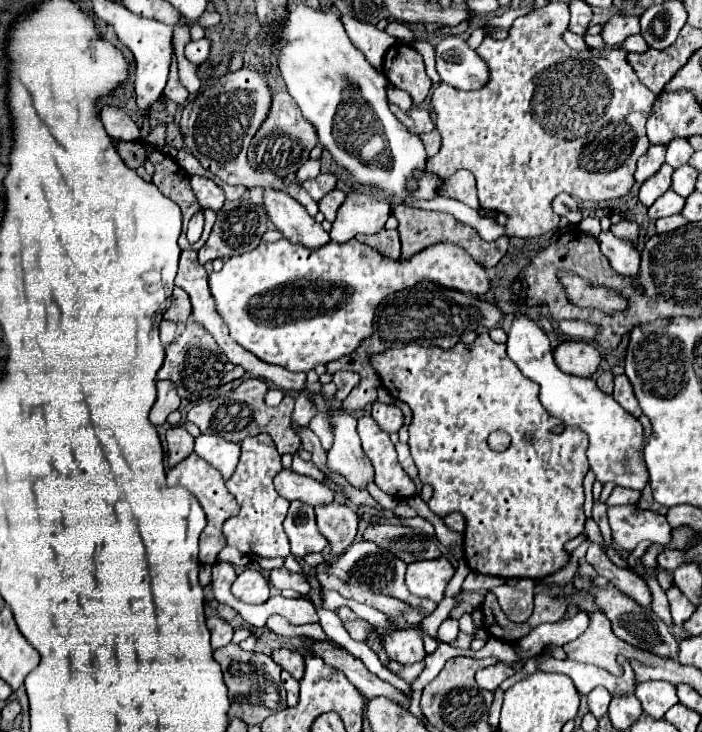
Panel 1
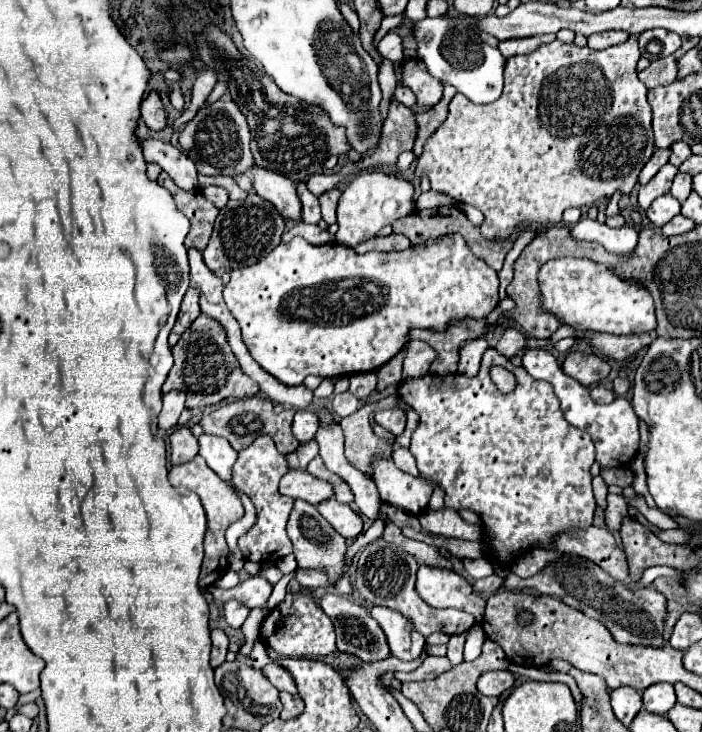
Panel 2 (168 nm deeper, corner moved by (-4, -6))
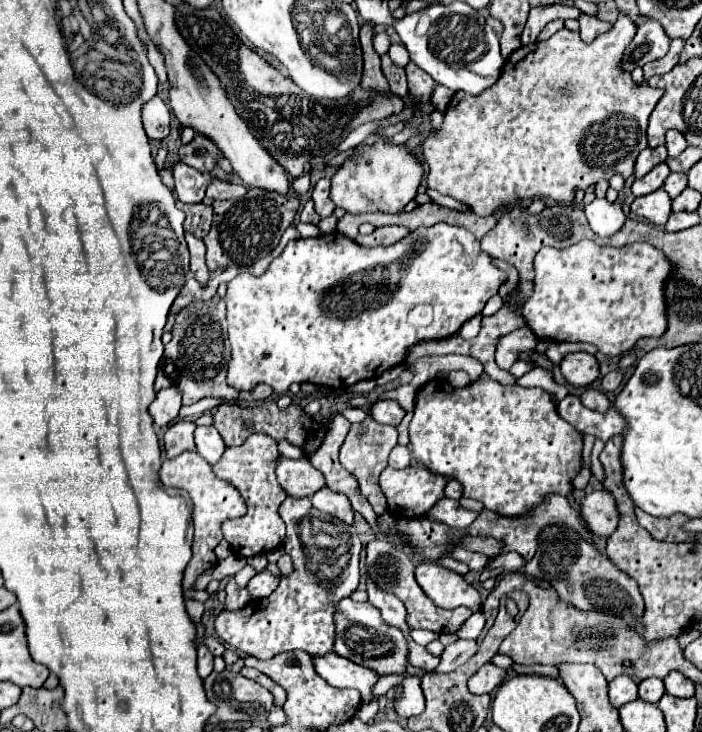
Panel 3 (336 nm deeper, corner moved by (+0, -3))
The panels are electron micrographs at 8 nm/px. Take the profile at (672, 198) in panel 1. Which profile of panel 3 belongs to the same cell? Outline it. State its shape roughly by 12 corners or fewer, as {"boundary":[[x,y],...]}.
{"boundary":[[664,189],[636,197],[630,209],[654,225],[664,225],[672,199]]}

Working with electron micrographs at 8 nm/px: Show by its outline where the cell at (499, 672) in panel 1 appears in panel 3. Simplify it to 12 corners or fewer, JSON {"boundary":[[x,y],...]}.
{"boundary":[[494,663],[480,667],[470,679],[474,695],[494,693],[506,679],[506,671]]}

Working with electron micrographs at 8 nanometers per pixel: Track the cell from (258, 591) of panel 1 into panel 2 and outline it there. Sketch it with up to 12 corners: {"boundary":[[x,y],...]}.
{"boundary":[[252,576],[232,590],[210,588],[214,600],[238,598],[244,606],[264,606],[272,584]]}

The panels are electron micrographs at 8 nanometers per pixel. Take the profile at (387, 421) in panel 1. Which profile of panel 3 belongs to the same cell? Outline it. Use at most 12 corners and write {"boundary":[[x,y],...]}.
{"boundary":[[376,401],[372,419],[382,425],[398,425],[404,409],[396,401]]}

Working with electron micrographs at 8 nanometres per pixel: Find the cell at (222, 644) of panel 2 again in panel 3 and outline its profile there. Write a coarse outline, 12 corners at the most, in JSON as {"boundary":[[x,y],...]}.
{"boundary":[[204,643],[198,645],[198,675],[212,673],[214,655]]}

